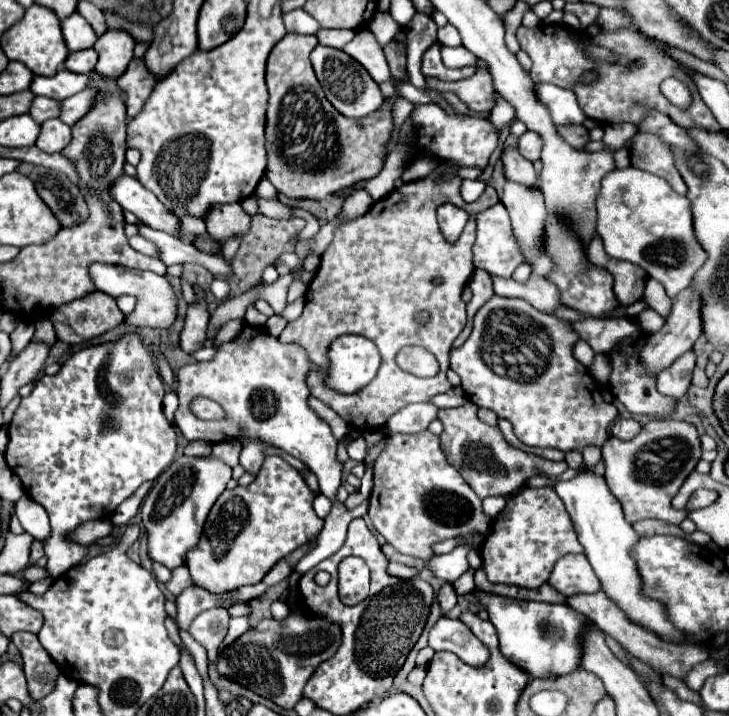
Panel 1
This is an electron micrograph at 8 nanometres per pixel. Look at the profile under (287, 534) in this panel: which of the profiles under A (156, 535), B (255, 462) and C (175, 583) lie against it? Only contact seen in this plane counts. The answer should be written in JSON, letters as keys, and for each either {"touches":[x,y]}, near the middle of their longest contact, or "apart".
{"A":{"touches":[203,527]},"B":{"touches":[261,467]},"C":{"touches":[189,573]}}

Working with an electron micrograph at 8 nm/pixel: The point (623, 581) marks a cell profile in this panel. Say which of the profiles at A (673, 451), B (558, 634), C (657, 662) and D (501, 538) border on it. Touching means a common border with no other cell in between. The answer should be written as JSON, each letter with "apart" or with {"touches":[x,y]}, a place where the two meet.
{"A":{"touches":[617,500]},"B":"apart","C":{"touches":[627,614]},"D":{"touches":[570,518]}}

